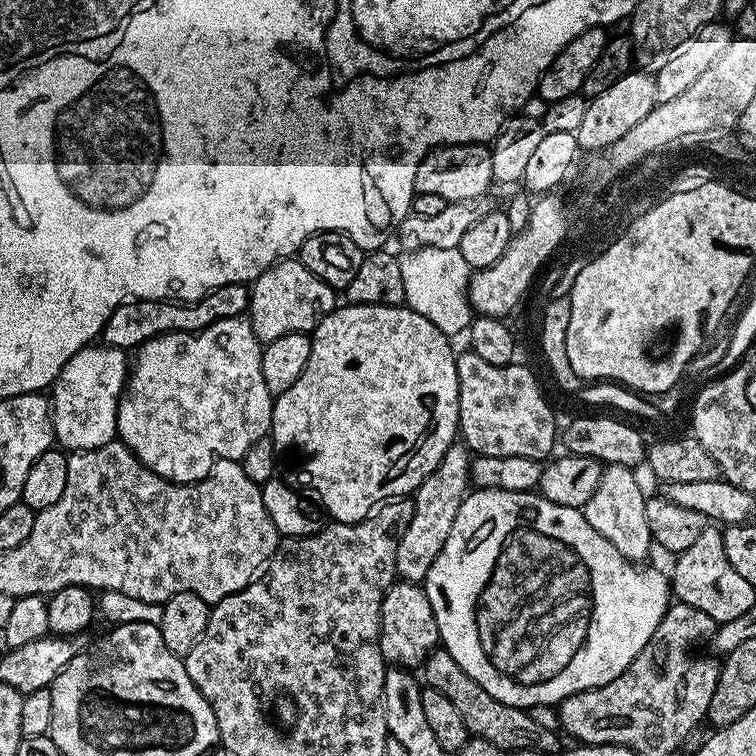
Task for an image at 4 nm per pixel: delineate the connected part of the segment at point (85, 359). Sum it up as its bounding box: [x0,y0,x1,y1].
[50,347,130,453]

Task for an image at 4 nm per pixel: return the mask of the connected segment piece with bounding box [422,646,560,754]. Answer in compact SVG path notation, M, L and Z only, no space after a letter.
M437 646L424 661L422 680L427 687L446 694L446 698L454 702L458 714L462 714L462 722L466 722L469 733L475 739L494 742L494 746L506 750L533 748L546 754L559 750L560 740L553 729L538 726L538 722L534 722L534 718L530 718L525 709L506 706L506 702L498 702L494 694L486 694L486 690L482 690L482 686L478 686L478 682L474 682L474 678L470 678L470 674L466 674L458 662L454 662L452 655L443 646Z

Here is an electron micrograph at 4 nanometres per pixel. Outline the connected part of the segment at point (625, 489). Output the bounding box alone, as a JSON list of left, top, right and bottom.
[582,464,654,562]

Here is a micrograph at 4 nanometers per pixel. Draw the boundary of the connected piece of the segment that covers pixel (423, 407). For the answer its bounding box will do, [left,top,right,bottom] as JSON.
[270,303,460,524]

